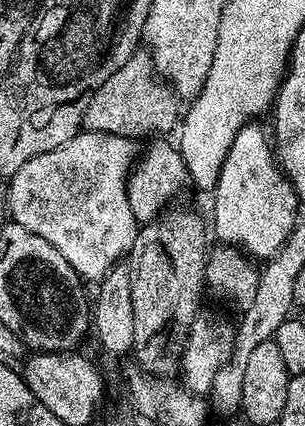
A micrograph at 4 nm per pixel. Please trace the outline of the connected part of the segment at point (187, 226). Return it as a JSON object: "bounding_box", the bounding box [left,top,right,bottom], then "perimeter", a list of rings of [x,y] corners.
{"bounding_box":[130,208,210,379],"perimeter":[[[169,208],[160,214],[159,218],[151,223],[145,224],[143,228],[136,234],[136,242],[132,245],[130,264],[130,300],[134,302],[134,343],[132,344],[132,353],[137,357],[139,368],[144,369],[148,373],[153,373],[157,378],[163,379],[167,373],[177,372],[178,366],[182,361],[184,346],[188,340],[188,334],[192,332],[192,326],[198,320],[196,312],[200,309],[200,300],[206,294],[205,273],[207,271],[208,257],[210,254],[210,246],[208,247],[208,233],[210,237],[210,229],[204,226],[204,221],[196,213],[191,213],[188,209]]]}

